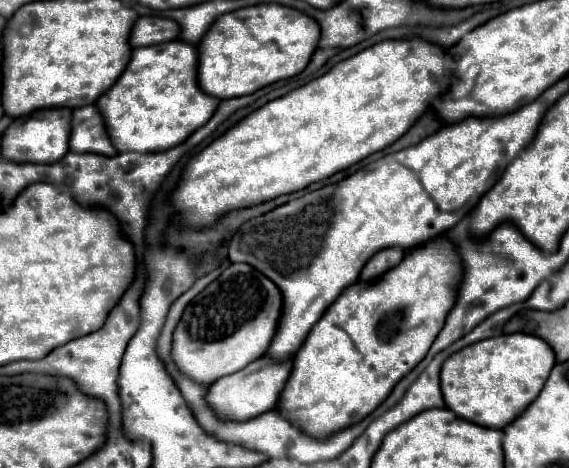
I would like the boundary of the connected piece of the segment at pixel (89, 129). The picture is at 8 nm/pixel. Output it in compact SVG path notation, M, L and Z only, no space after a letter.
M95 104L73 110L73 130L69 146L73 152L97 152L103 156L117 154L109 136L105 136L105 124Z

